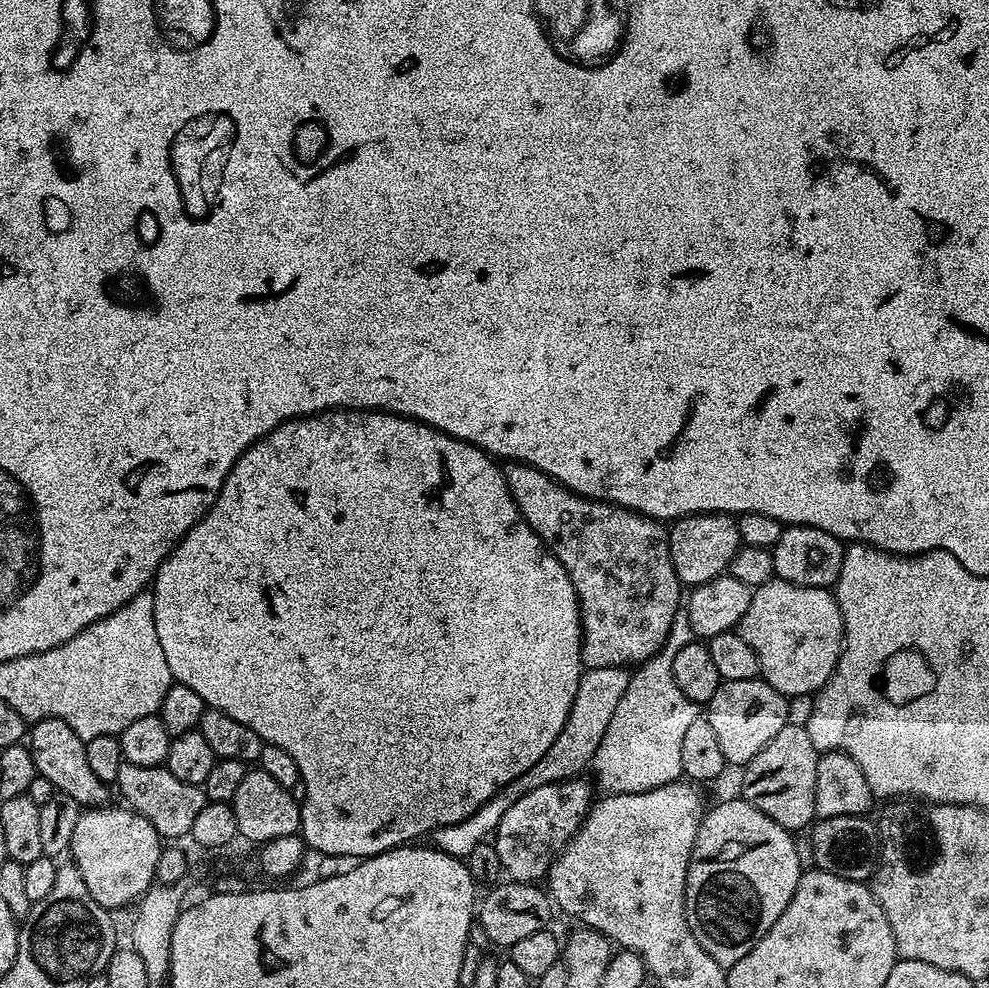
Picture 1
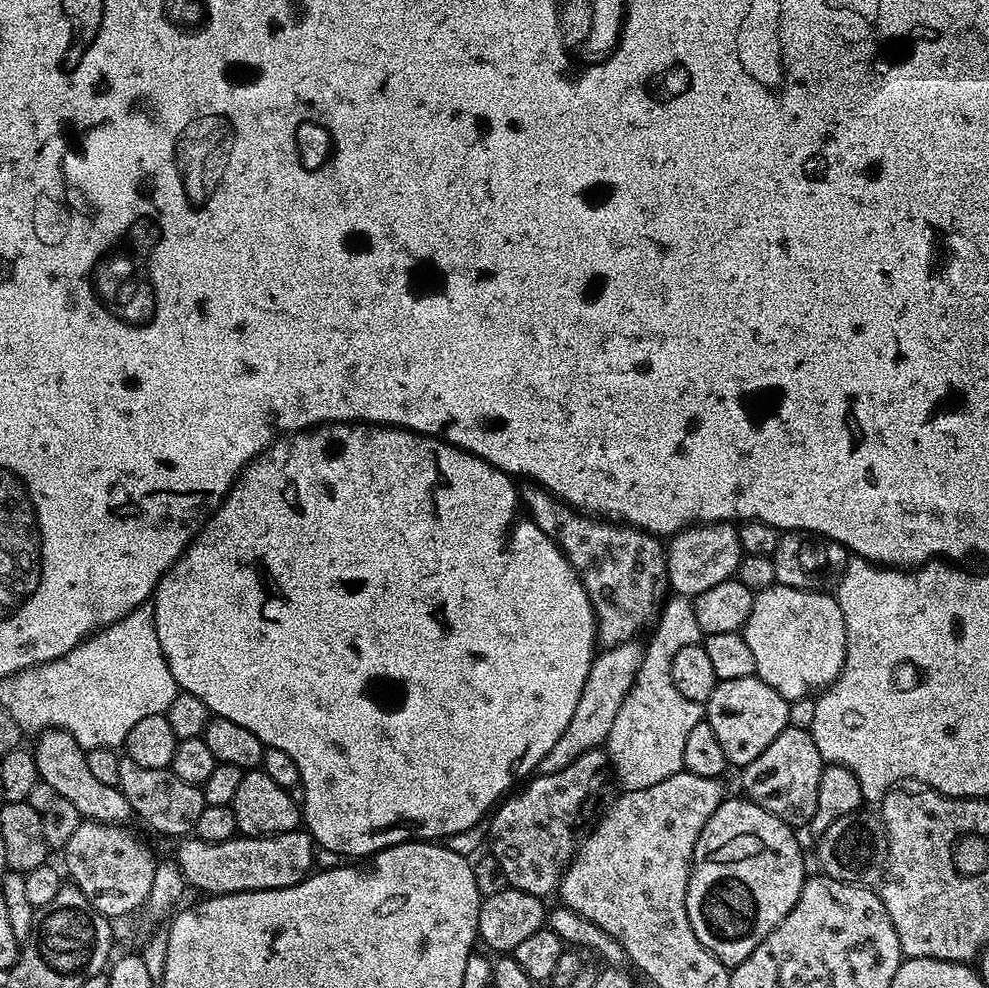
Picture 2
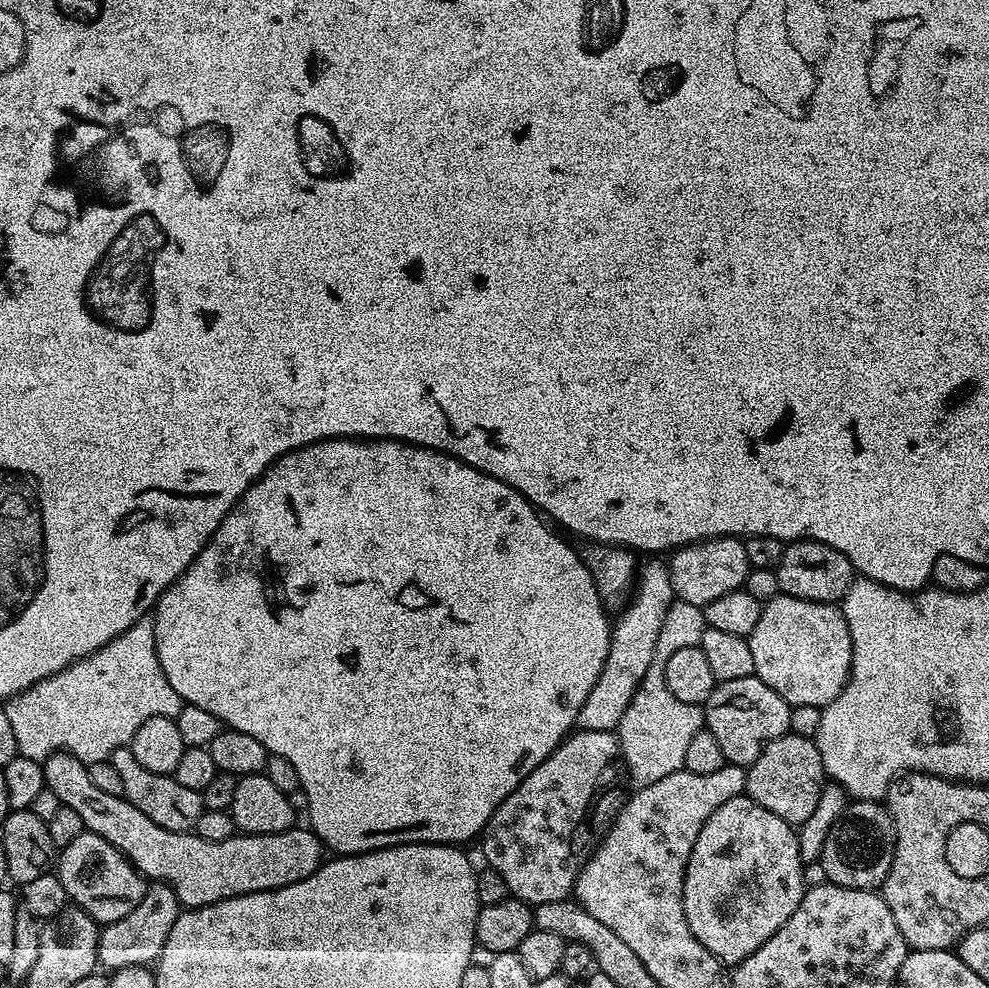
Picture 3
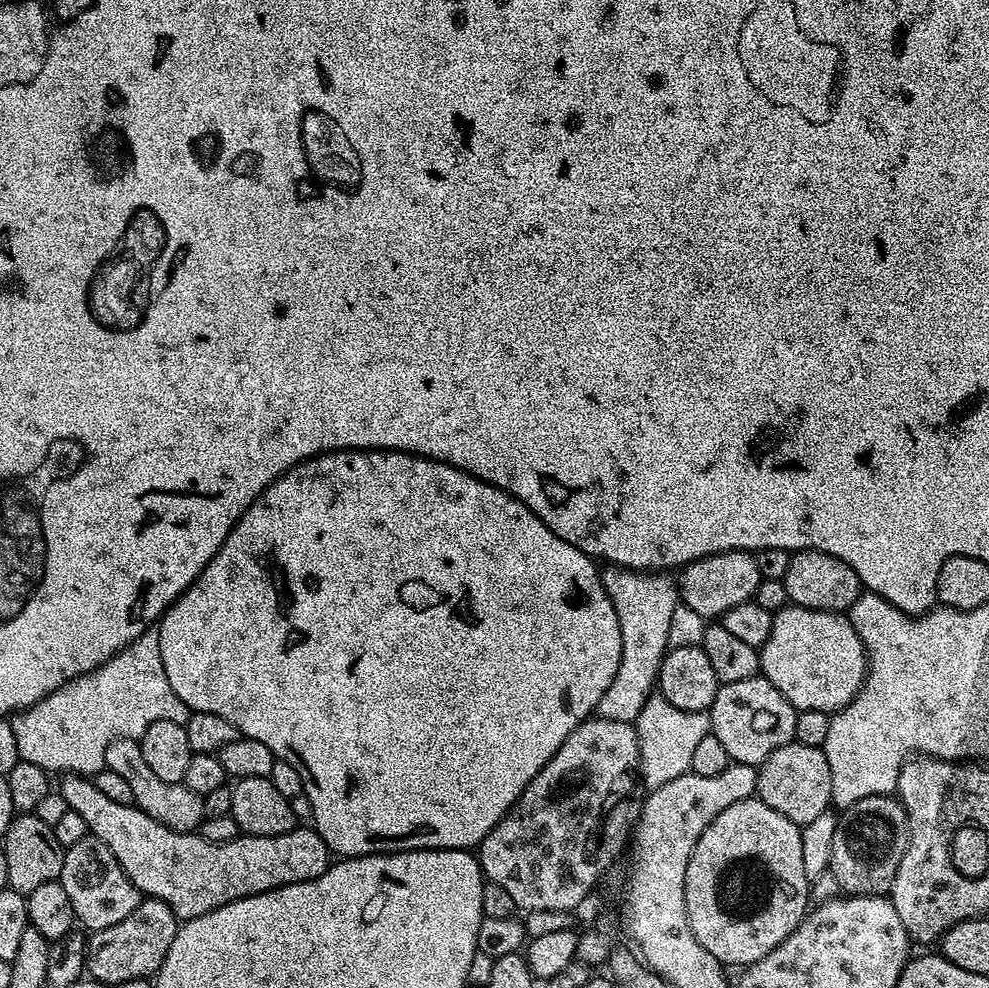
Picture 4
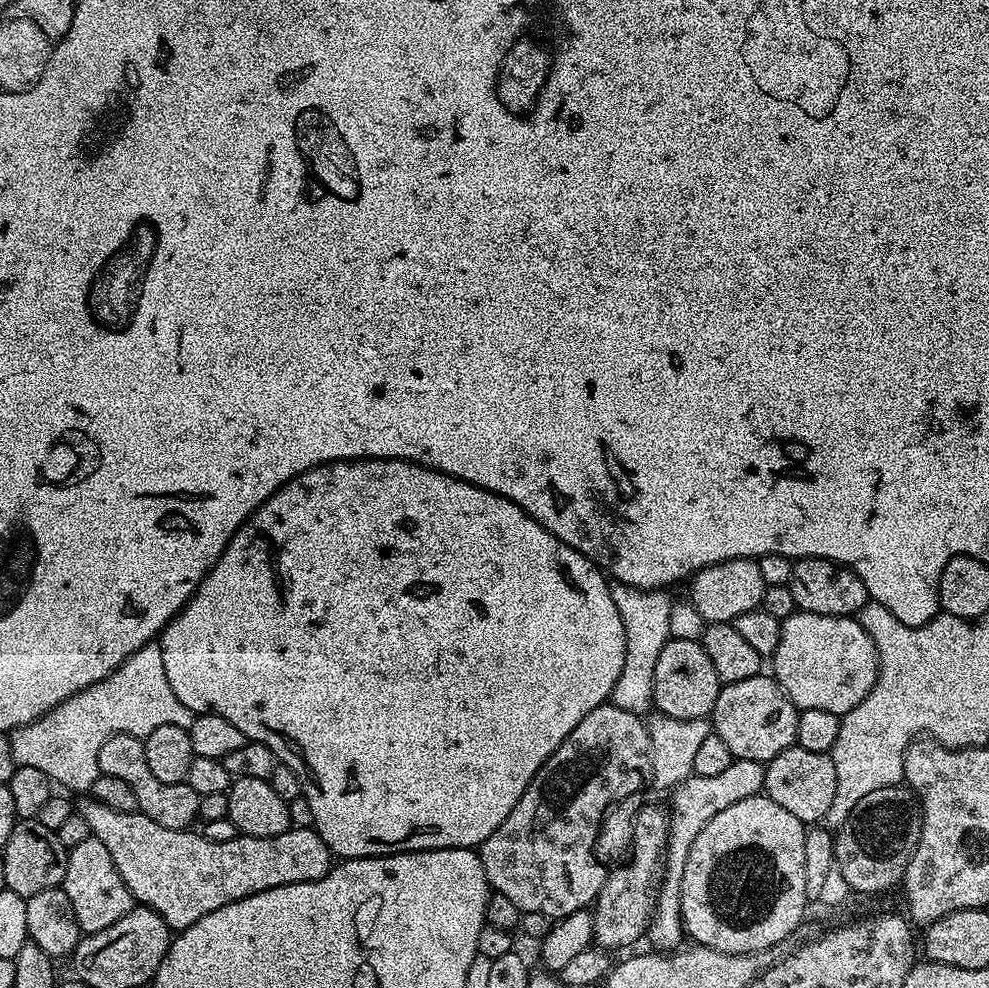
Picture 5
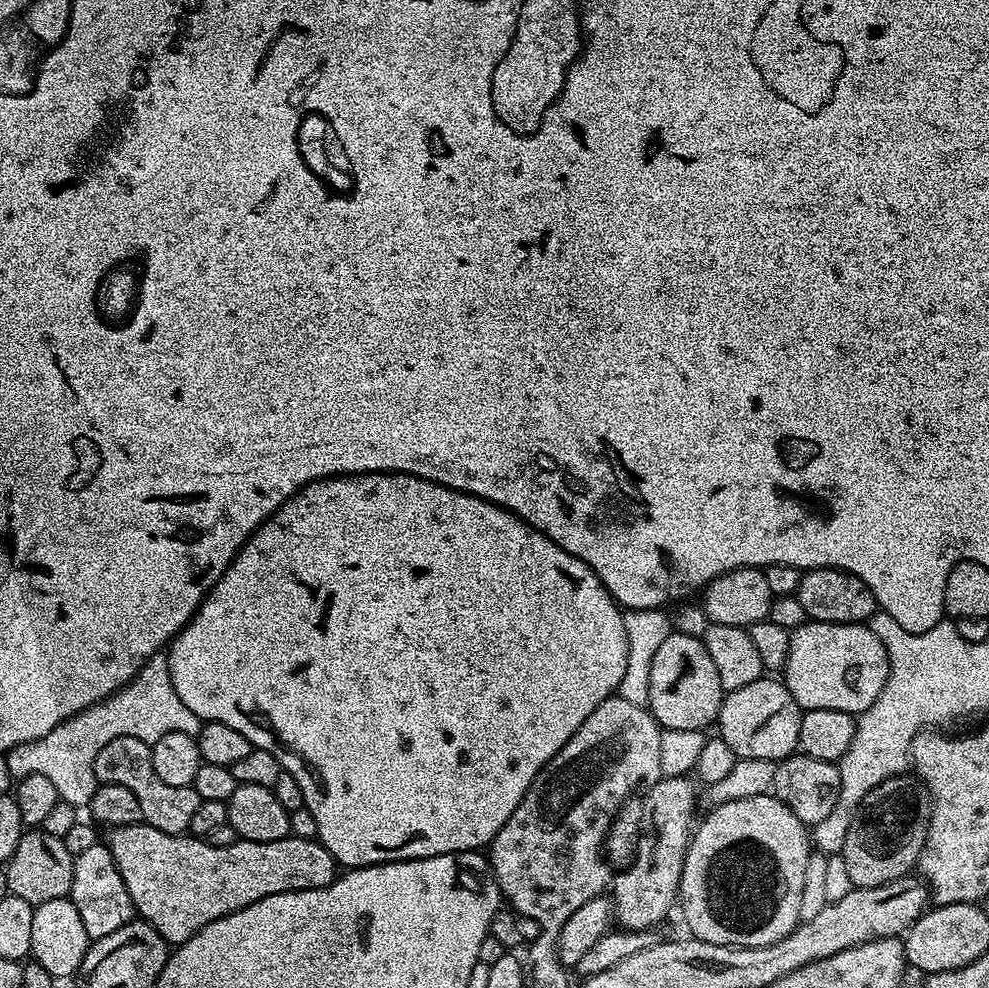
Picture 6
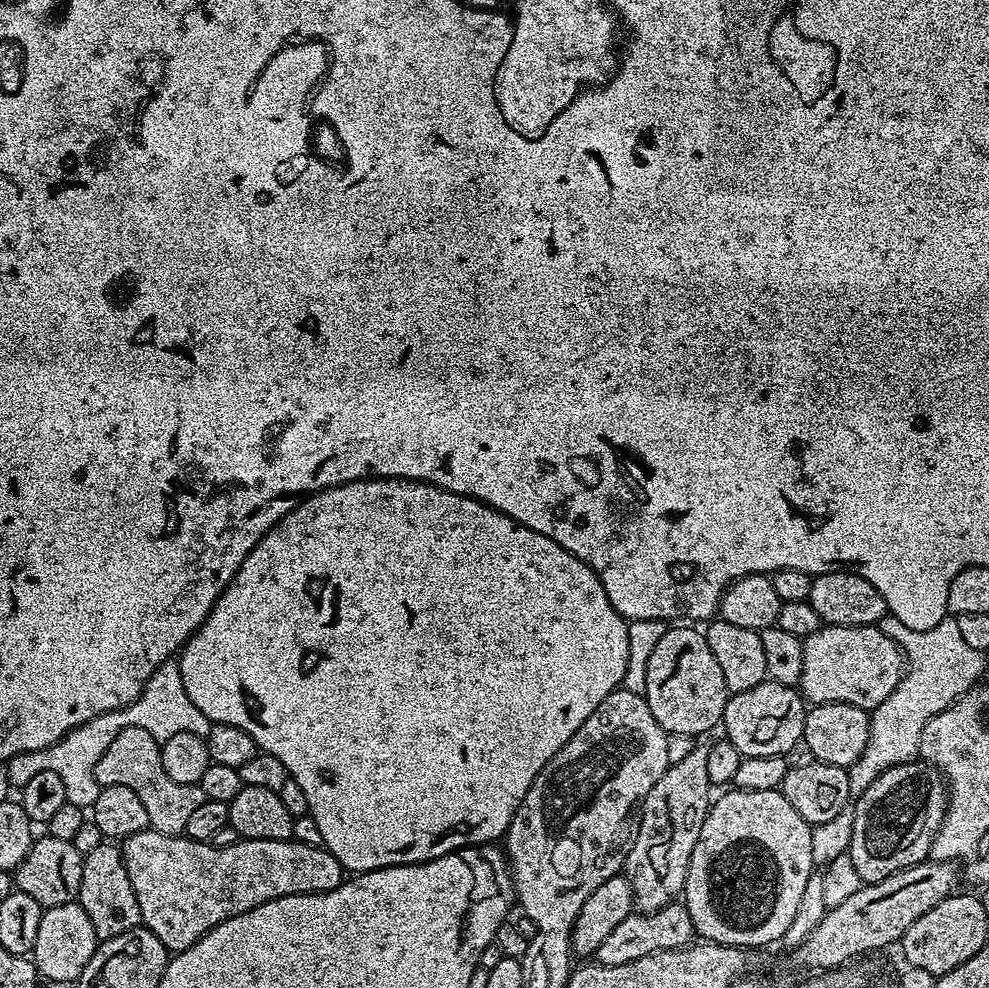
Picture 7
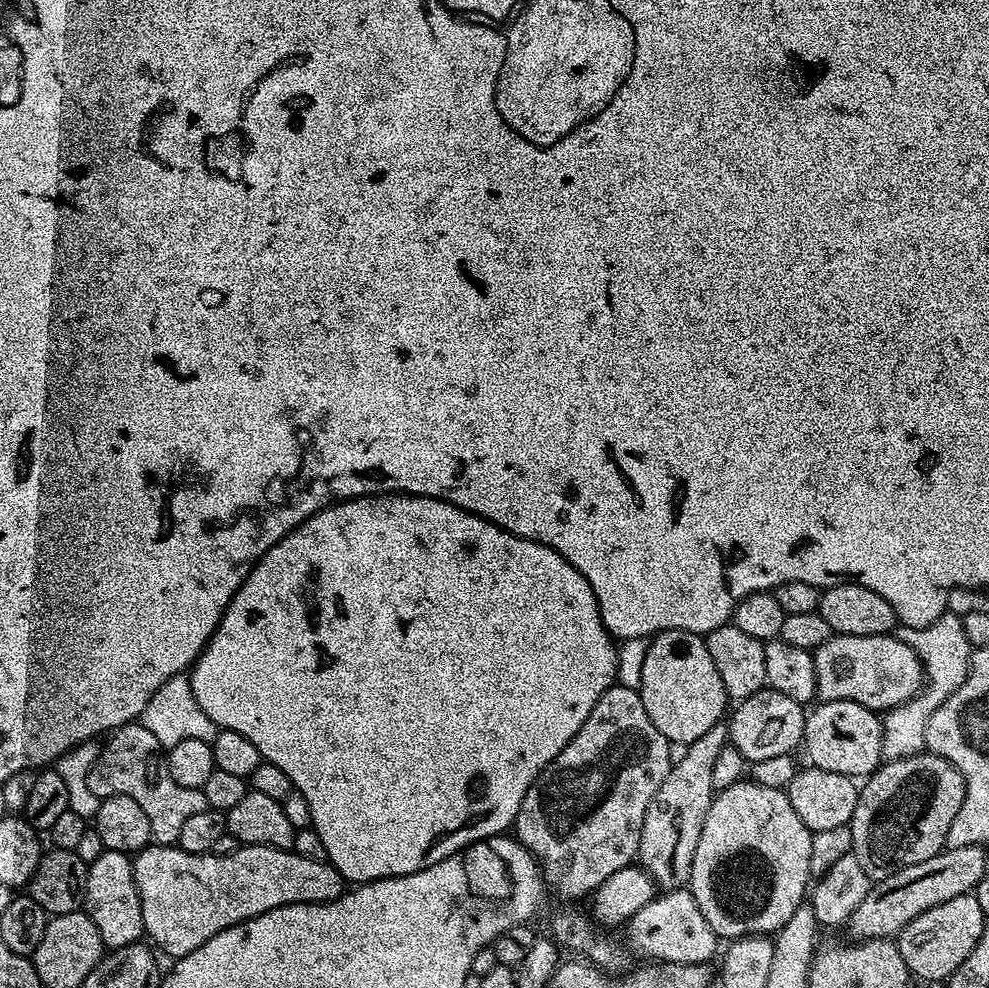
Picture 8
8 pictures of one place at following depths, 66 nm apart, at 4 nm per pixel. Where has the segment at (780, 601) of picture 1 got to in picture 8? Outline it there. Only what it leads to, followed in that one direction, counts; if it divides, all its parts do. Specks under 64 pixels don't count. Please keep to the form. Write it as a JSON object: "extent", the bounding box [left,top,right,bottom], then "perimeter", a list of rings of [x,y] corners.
{"extent":[814,634,925,714],"perimeter":[[[834,634],[814,649],[816,695],[821,701],[849,700],[883,714],[920,695],[925,683],[924,667],[916,651],[894,634],[842,636]]]}

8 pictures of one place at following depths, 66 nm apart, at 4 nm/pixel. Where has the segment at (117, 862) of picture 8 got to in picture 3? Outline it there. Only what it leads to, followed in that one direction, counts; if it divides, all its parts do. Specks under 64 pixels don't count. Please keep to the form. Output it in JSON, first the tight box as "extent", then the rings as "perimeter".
{"extent":[58,830,146,926],"perimeter":[[[87,830],[78,834],[78,838],[74,838],[74,842],[70,842],[70,846],[59,849],[58,875],[69,901],[86,914],[90,914],[90,918],[94,918],[96,923],[101,926],[107,926],[126,918],[126,914],[130,914],[130,910],[134,910],[134,906],[138,906],[138,902],[142,902],[146,887],[145,877],[141,876],[127,856],[124,856],[110,842],[106,842],[106,838]]]}

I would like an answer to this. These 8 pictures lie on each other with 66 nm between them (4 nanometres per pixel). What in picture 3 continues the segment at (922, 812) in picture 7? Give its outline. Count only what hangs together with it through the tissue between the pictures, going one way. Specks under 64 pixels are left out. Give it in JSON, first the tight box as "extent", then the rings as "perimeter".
{"extent":[819,800,896,890],"perimeter":[[[858,800],[849,803],[839,822],[826,834],[819,862],[827,883],[876,890],[890,874],[895,853],[896,827],[887,807],[878,800]]]}

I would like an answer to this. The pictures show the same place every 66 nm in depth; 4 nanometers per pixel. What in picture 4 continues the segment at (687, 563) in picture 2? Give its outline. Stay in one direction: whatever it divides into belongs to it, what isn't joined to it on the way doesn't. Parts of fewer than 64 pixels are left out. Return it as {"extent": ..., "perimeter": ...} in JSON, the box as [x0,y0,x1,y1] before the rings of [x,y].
{"extent":[678,552,760,618],"perimeter":[[[719,552],[685,564],[678,576],[681,601],[706,618],[719,618],[726,610],[755,597],[760,585],[758,562],[751,552]]]}

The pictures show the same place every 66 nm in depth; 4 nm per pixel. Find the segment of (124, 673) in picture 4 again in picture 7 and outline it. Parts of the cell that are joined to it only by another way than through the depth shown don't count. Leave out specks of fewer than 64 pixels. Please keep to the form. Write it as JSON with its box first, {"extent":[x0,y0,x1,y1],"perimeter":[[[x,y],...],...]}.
{"extent":[6,659,213,810],"perimeter":[[[170,659],[154,670],[154,674],[146,682],[144,693],[133,704],[90,718],[90,722],[67,732],[58,743],[49,748],[37,752],[20,752],[6,761],[6,767],[8,774],[18,774],[22,778],[30,778],[28,772],[42,774],[42,770],[58,774],[58,778],[62,778],[62,786],[66,786],[68,803],[88,810],[98,798],[101,789],[100,783],[92,777],[94,766],[98,758],[106,754],[106,746],[110,746],[110,742],[118,738],[123,728],[141,728],[146,730],[146,734],[163,742],[174,738],[174,734],[198,734],[207,737],[212,726],[213,723],[206,718],[206,714],[202,714],[202,710],[198,710],[198,706],[190,702],[190,694],[186,694],[186,686],[182,686],[180,665],[175,659]]]}

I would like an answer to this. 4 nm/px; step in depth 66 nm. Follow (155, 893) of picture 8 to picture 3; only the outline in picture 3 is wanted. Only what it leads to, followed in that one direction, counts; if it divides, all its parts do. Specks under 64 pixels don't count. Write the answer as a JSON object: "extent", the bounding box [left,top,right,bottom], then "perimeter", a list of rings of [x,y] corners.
{"extent":[43,752,326,910],"perimeter":[[[55,752],[53,756],[43,761],[44,787],[54,790],[58,794],[63,807],[74,810],[78,818],[82,818],[85,829],[110,842],[130,863],[138,869],[141,876],[152,882],[163,882],[171,886],[174,894],[179,898],[185,909],[195,910],[205,908],[211,904],[217,904],[219,900],[229,900],[235,896],[245,896],[251,892],[269,892],[275,888],[285,888],[299,880],[310,878],[320,869],[326,856],[326,849],[320,843],[311,827],[293,826],[285,832],[278,834],[266,834],[265,836],[249,836],[237,834],[226,838],[226,842],[206,842],[201,836],[192,832],[175,832],[158,826],[158,822],[150,822],[138,806],[134,806],[123,796],[105,794],[98,790],[88,773],[88,765],[83,764],[78,758],[74,758],[70,752]]]}

